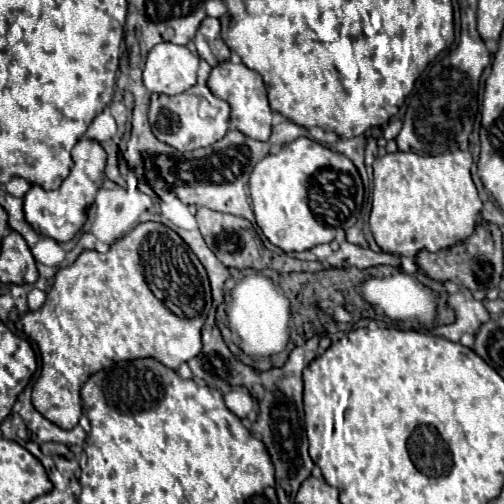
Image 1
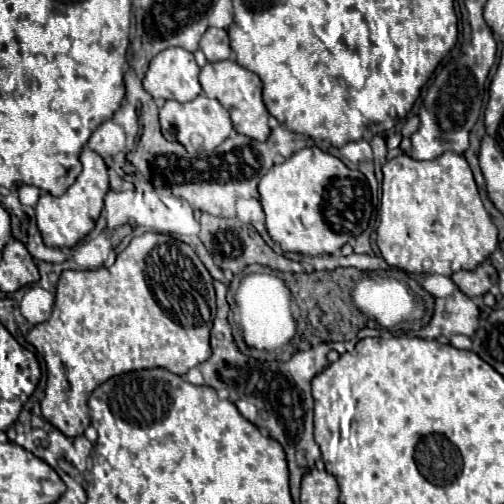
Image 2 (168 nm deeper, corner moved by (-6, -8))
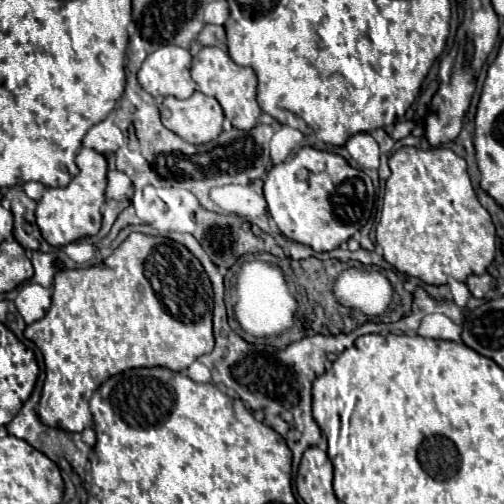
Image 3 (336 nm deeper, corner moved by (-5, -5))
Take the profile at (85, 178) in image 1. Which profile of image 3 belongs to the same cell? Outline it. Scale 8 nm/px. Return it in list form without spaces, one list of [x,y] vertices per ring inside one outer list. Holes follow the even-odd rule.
[[[83,147],[75,163],[79,167],[79,175],[67,187],[45,189],[41,201],[37,203],[37,225],[43,233],[43,239],[53,247],[63,247],[83,237],[97,235],[101,229],[101,205],[105,203],[107,187],[107,161],[101,153]]]

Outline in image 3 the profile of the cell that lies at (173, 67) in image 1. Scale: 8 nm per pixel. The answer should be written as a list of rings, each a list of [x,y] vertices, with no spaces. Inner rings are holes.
[[[165,45],[153,51],[141,65],[137,79],[153,97],[173,95],[187,99],[195,93],[195,83],[189,75],[191,53],[177,45]]]

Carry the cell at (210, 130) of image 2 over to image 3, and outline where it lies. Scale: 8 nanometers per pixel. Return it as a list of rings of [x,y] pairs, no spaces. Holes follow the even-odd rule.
[[[193,93],[189,99],[165,97],[161,121],[187,143],[209,143],[223,131],[223,109],[215,97]]]

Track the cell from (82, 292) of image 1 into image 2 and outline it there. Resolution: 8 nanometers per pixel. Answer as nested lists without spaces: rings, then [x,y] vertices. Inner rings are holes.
[[[142,234],[134,238],[122,254],[118,254],[112,268],[98,270],[64,270],[56,286],[56,304],[52,316],[36,324],[26,340],[44,356],[48,368],[46,396],[40,402],[42,416],[50,420],[62,434],[80,436],[90,424],[88,398],[96,386],[112,376],[142,370],[166,368],[184,376],[190,368],[210,358],[210,328],[214,320],[216,296],[212,276],[200,262],[196,252],[168,236],[168,234]]]

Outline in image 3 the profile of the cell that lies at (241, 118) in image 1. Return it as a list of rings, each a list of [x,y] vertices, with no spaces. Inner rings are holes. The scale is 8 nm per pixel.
[[[203,47],[191,61],[191,79],[197,83],[197,89],[203,95],[211,95],[219,101],[219,105],[225,111],[225,117],[233,123],[235,129],[249,131],[257,125],[261,109],[255,99],[257,77],[251,67],[241,67],[233,63],[227,51],[221,47]]]

